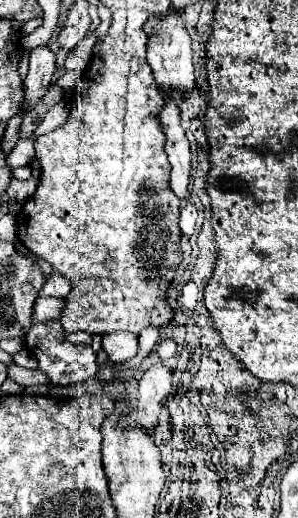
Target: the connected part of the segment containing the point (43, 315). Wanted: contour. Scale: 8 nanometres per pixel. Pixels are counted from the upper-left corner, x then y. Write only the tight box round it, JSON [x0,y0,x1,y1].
[33,297,63,323]

